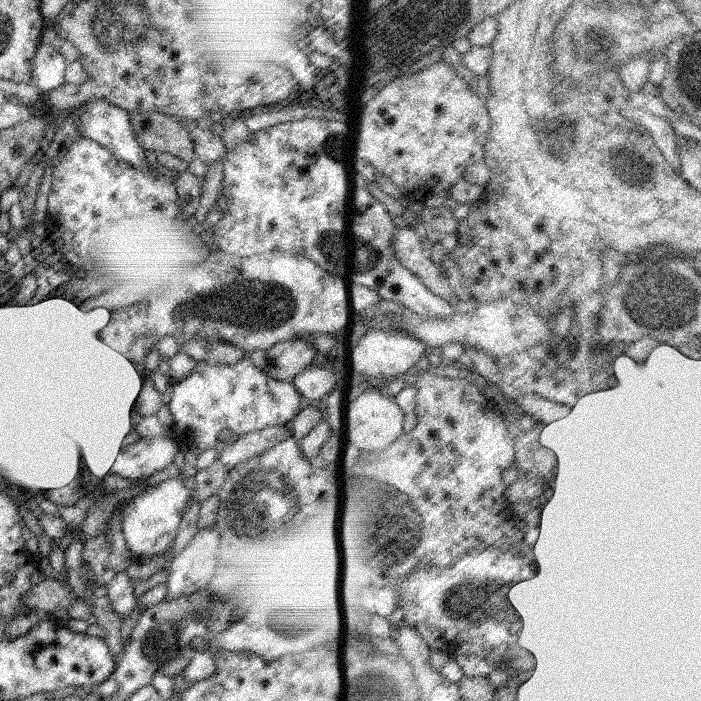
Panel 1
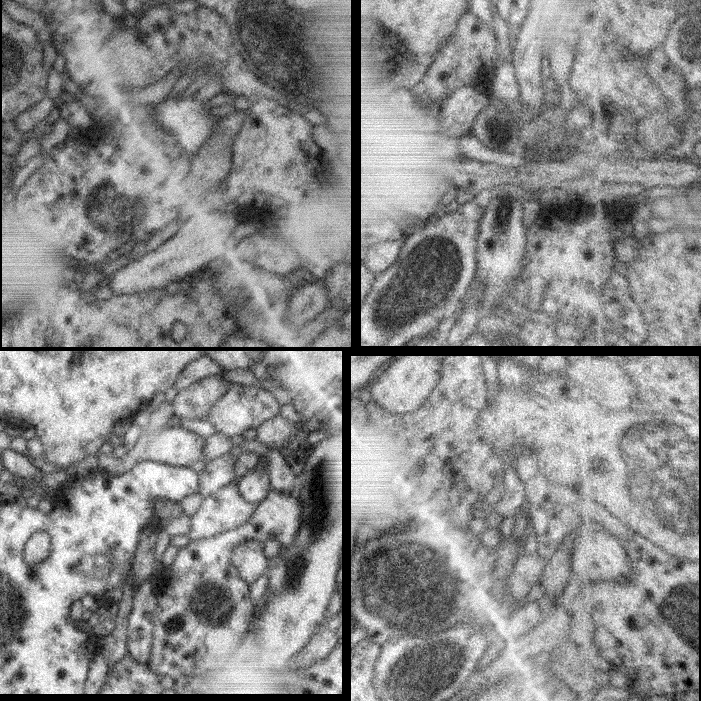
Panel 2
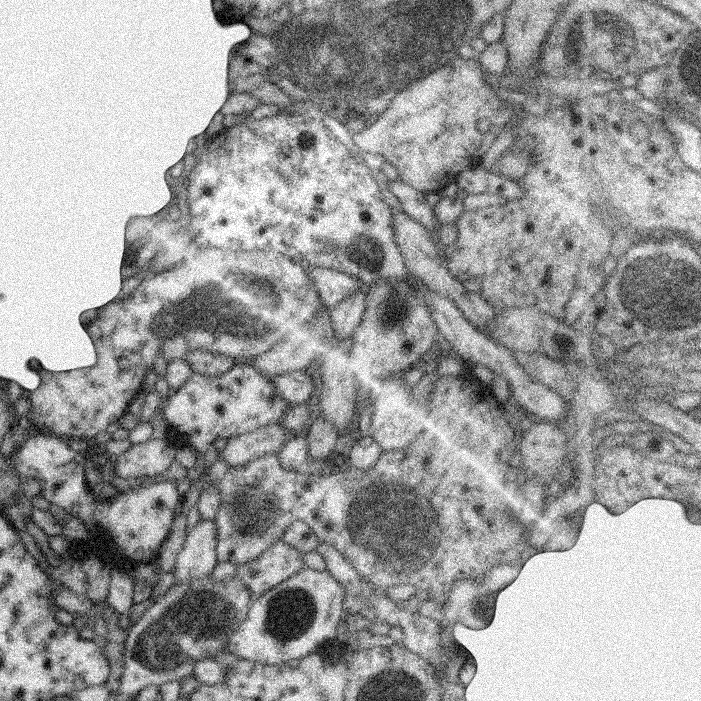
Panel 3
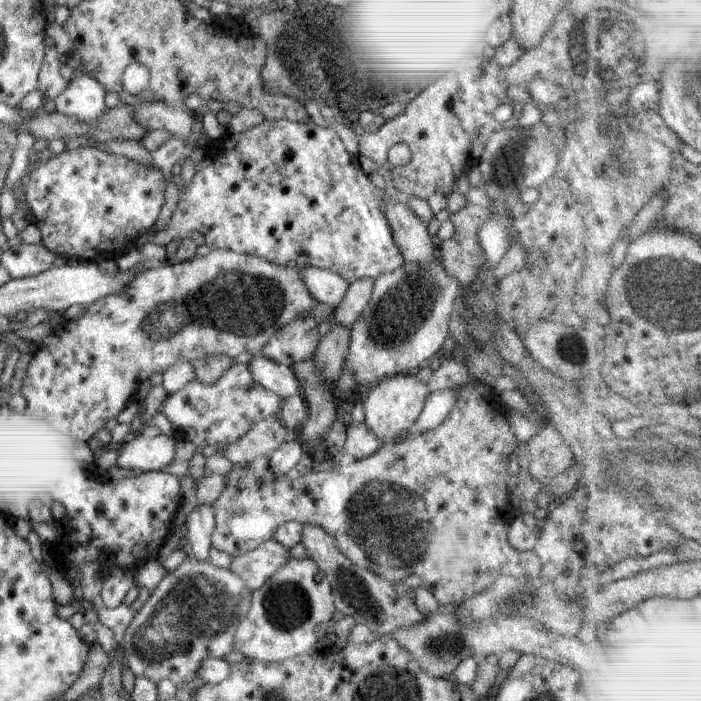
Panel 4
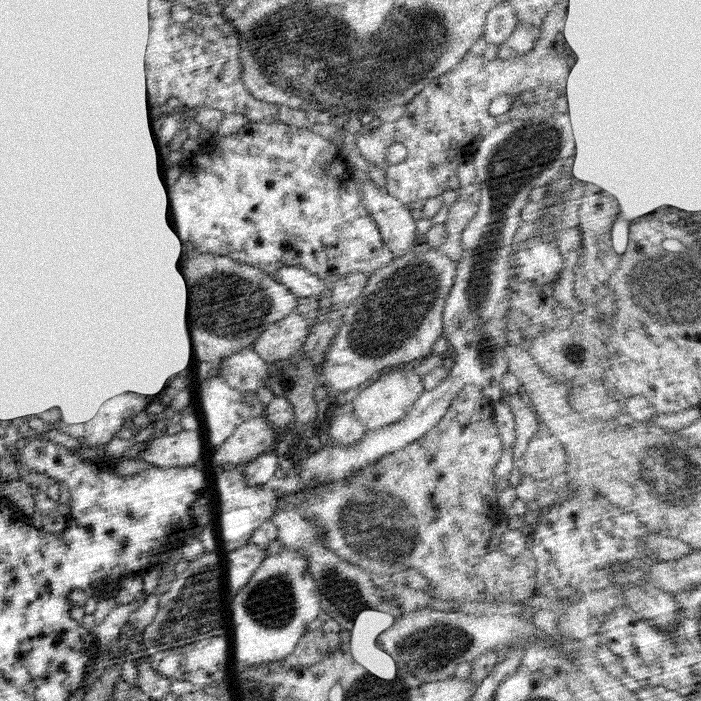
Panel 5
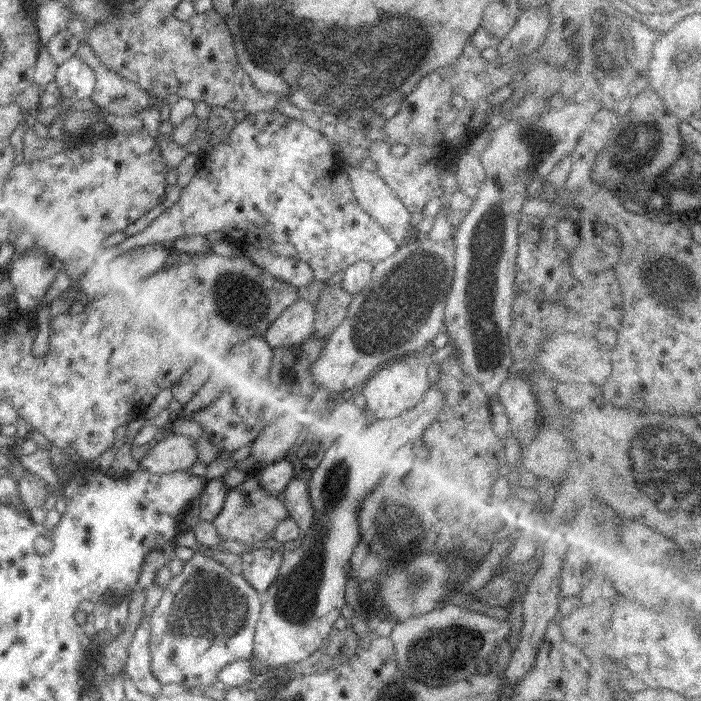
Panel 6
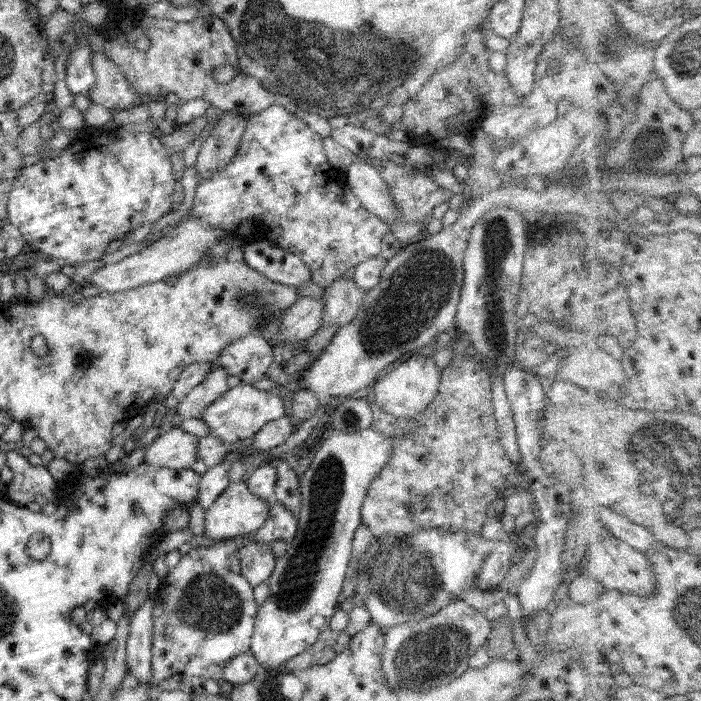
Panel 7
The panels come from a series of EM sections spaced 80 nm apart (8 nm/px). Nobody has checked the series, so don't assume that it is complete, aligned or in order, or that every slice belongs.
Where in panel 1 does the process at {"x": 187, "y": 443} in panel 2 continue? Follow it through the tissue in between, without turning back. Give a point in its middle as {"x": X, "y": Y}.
{"x": 145, "y": 457}

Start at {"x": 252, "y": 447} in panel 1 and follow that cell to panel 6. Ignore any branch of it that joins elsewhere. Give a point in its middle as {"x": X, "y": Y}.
{"x": 275, "y": 442}

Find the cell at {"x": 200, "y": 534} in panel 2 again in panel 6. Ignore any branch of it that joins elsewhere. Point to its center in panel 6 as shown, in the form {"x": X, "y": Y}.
{"x": 250, "y": 514}

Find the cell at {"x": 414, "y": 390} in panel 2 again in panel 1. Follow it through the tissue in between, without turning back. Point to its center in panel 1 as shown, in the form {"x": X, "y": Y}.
{"x": 371, "y": 422}

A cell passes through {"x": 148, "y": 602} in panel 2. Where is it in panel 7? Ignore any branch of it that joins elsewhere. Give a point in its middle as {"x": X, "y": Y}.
{"x": 138, "y": 647}

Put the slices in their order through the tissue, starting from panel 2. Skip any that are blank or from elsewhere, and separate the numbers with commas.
2, 7, 6, 5, 4, 3, 1

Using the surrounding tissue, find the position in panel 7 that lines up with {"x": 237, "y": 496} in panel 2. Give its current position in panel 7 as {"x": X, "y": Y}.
{"x": 242, "y": 498}

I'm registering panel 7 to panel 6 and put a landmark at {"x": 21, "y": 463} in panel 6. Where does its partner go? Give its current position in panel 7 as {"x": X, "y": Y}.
{"x": 15, "y": 460}

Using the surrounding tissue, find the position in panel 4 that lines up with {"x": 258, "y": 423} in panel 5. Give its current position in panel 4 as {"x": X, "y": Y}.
{"x": 275, "y": 420}

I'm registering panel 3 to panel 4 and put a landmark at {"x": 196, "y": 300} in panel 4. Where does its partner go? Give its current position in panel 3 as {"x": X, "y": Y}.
{"x": 201, "y": 303}

